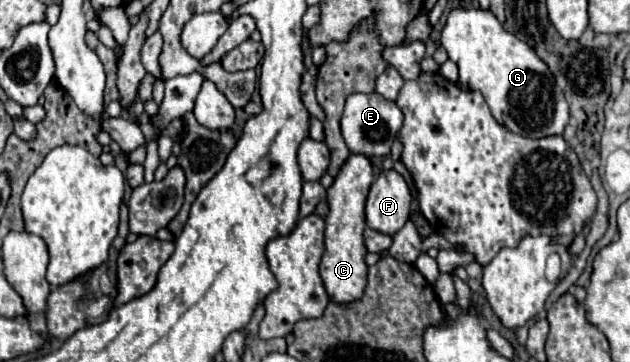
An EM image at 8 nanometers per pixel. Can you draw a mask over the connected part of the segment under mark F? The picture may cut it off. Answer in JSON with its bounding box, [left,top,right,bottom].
[366,170,410,234]

